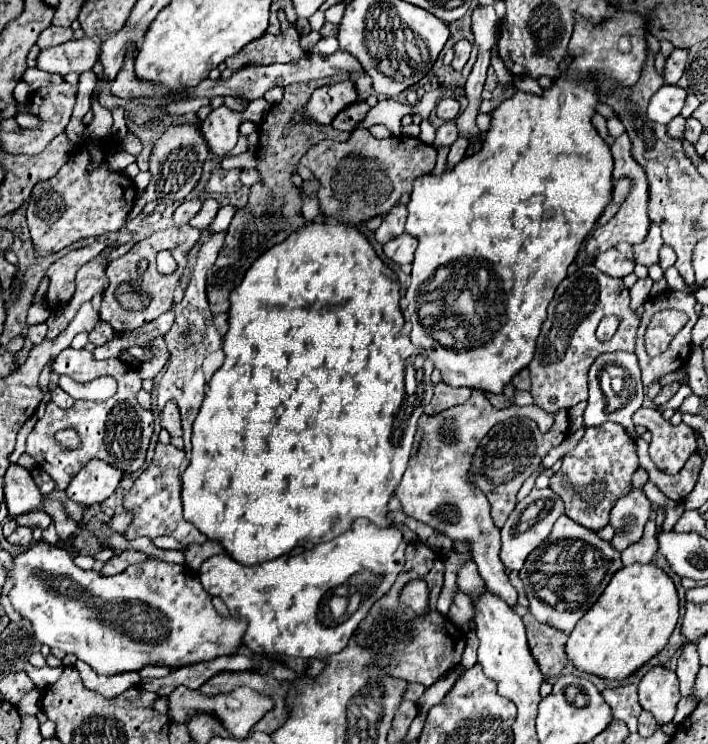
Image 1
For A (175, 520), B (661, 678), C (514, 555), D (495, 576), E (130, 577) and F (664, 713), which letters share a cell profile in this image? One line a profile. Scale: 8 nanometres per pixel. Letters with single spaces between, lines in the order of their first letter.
A
B F
C
D
E

